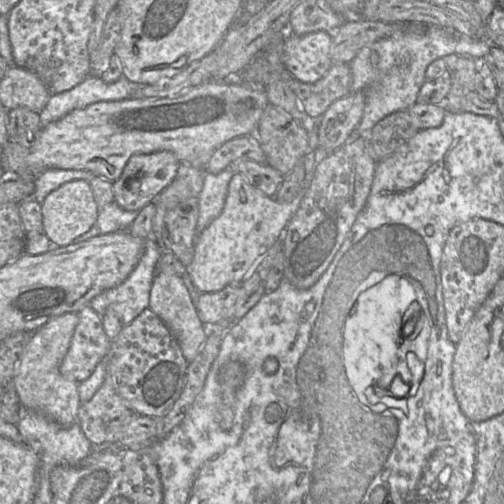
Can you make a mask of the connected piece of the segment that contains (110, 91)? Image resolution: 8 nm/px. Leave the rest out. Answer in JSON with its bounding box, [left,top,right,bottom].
[39,75,147,125]

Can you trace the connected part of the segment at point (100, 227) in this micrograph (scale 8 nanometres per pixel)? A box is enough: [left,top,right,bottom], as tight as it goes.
[76,201,137,243]

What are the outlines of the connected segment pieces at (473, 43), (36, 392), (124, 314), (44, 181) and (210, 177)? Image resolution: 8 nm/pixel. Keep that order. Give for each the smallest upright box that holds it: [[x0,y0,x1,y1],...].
[[349,26,490,139],[13,313,81,427],[90,238,163,326],[31,168,91,203],[197,165,234,234]]

